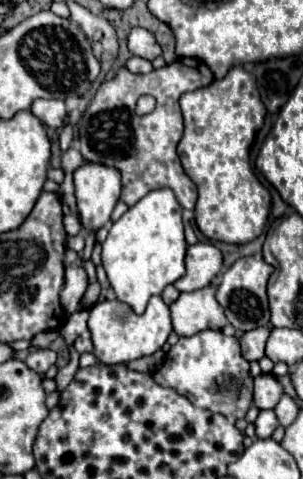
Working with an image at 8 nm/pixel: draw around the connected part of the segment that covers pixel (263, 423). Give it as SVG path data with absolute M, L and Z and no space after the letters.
M261 410L255 420L257 438L271 438L273 430L277 428L277 416L273 410Z

